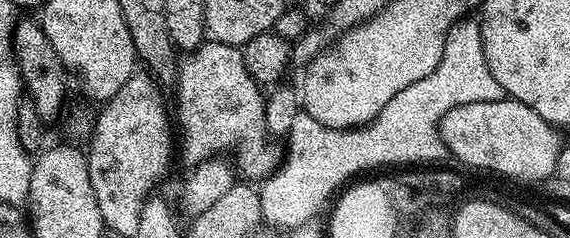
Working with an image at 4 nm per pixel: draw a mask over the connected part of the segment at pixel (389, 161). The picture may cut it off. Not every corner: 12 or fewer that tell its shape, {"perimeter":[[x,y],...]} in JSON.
{"perimeter":[[479,20],[446,31],[442,59],[368,125],[294,119],[262,218],[320,210],[368,169],[448,149],[446,111],[505,100]]}

